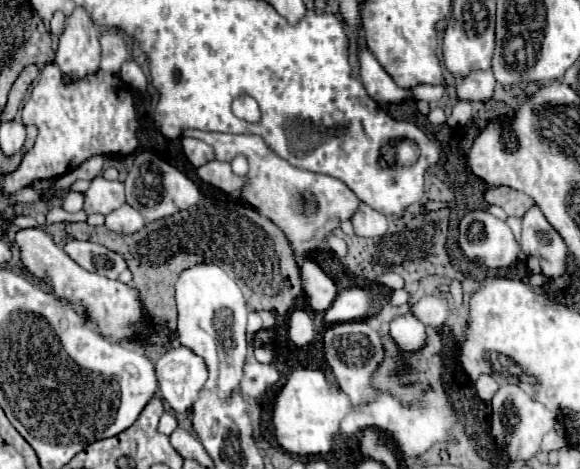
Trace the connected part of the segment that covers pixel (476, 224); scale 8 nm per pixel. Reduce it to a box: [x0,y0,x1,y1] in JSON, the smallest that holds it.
[459,211,519,267]

